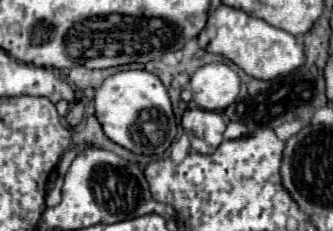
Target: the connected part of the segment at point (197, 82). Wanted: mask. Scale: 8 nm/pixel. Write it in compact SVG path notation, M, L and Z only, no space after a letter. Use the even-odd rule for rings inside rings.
M207 63L193 73L191 93L197 107L223 111L239 95L239 75L225 63Z

